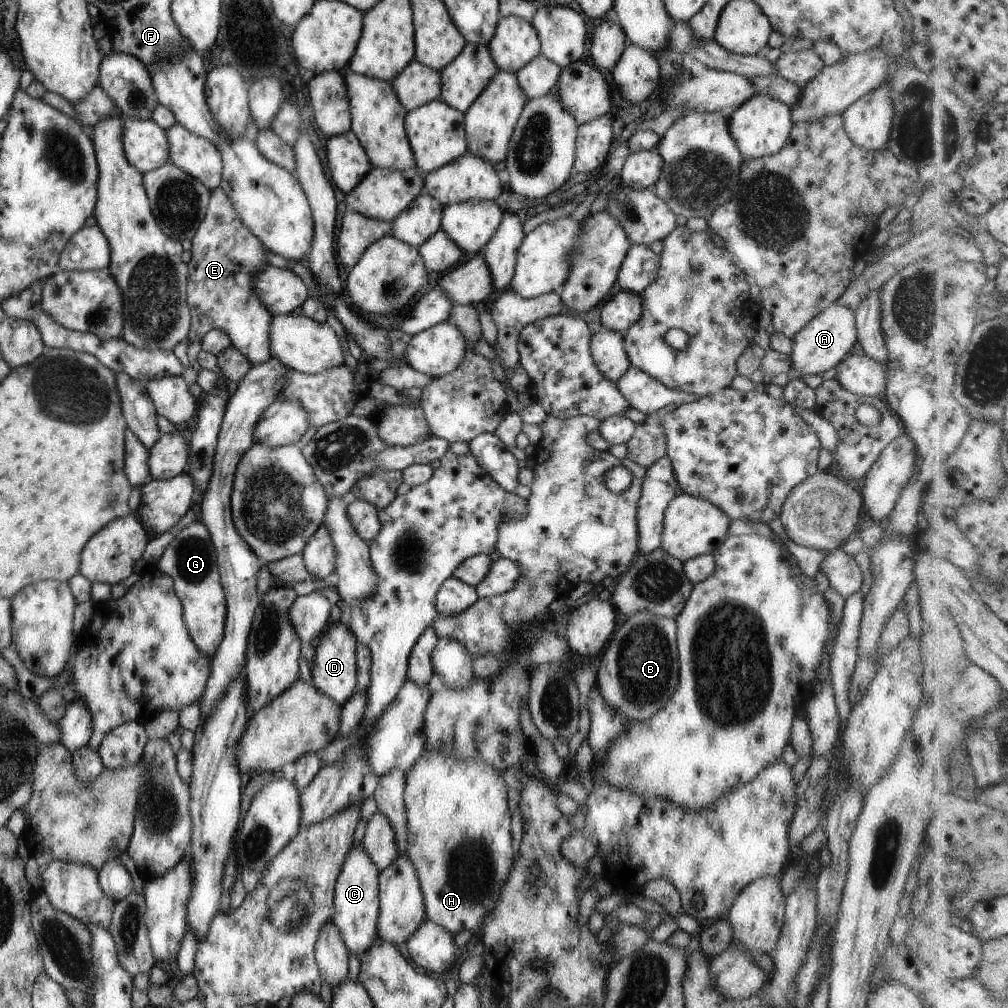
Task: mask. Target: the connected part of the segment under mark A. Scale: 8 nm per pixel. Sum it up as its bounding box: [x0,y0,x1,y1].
[789,303,856,374]

